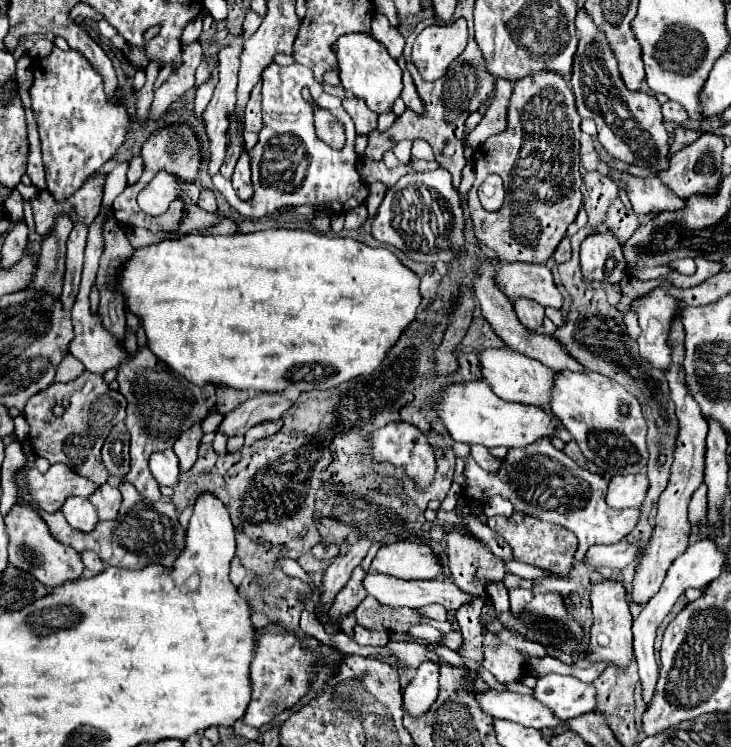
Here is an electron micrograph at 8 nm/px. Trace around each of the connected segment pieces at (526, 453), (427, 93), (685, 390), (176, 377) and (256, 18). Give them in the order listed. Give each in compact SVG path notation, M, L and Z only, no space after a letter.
M541 439L525 449L509 449L501 469L497 473L483 471L473 457L469 457L465 475L469 487L465 497L475 503L485 503L493 495L501 495L513 503L517 511L523 511L531 517L557 523L569 531L573 531L579 539L578 551L581 556L574 556L582 562L585 551L593 545L613 545L627 537L641 515L641 509L613 509L607 507L607 481L601 475L593 475L587 469L579 467L571 457L563 451L555 449L549 439Z
M413 33L407 37L407 45L405 45L405 61L407 61L407 69L415 81L417 93L421 99L425 99L425 113L415 113L413 109L407 109L403 115L399 115L393 123L391 129L387 129L385 133L373 131L369 135L369 145L365 149L365 157L367 159L375 159L381 161L385 151L391 151L395 147L395 143L403 141L403 139L423 139L433 147L435 153L435 161L439 163L441 169L447 169L451 173L453 179L453 187L459 189L461 183L461 171L465 167L465 157L463 157L463 129L465 129L465 119L477 111L481 105L487 103L487 99L493 95L495 91L495 79L491 79L491 75L487 75L487 71L483 71L483 55L481 51L477 51L477 45L469 45L475 47L475 51L465 51L461 61L453 63L447 71L447 75L443 75L437 81L425 81L419 71L413 67L411 61L411 47L413 47Z
M675 315L671 321L671 331L669 331L669 345L671 346L671 365L667 369L667 381L671 389L671 399L675 401L677 407L677 419L679 419L679 439L677 439L677 449L675 449L675 461L671 465L671 479L663 495L659 497L657 503L657 515L655 515L655 527L653 535L649 539L649 547L645 549L635 581L633 581L633 601L635 603L645 603L649 601L661 587L667 569L671 563L687 549L689 545L689 519L687 519L687 505L691 501L691 495L697 491L697 487L703 483L703 471L705 471L705 435L707 435L707 421L693 399L687 381L685 381L685 371L683 371L683 337L685 329L681 323L681 317Z
M143 345L137 347L135 355L117 367L119 391L127 397L127 429L131 433L131 471L127 481L131 481L143 497L159 499L161 491L157 481L149 471L149 457L155 451L173 447L179 431L185 431L195 423L195 419L205 419L209 407L215 405L215 387L207 383L205 387L195 387L179 373L175 373L167 363L157 359L153 351Z
M249 9L247 11L247 17L245 17L245 27L247 27L247 37L251 37L255 31L257 31L257 27L261 25L261 15L257 15L253 9Z

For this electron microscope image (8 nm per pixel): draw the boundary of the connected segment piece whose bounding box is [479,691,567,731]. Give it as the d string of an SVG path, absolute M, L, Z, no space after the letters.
M489 691L489 693L479 693L479 703L483 711L493 715L495 719L509 719L515 723L521 723L525 727L533 727L541 731L543 727L547 729L557 729L557 727L567 727L565 721L561 721L549 707L545 707L541 701L537 701L533 695L521 695L521 693L511 693L511 691Z

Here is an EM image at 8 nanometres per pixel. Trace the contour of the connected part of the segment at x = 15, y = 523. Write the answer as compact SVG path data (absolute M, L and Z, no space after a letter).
M15 505L9 515L5 517L5 527L9 533L9 539L13 545L9 545L9 563L19 569L19 571L27 571L31 573L39 583L43 583L47 589L53 589L69 579L79 579L85 565L81 561L81 555L59 543L57 539L51 537L47 523L43 521L43 517L35 511L35 509L25 509L21 505Z

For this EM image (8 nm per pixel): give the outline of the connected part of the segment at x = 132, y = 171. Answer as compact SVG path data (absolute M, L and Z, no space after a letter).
M133 157L133 159L131 159L129 173L127 173L127 179L129 179L129 183L135 183L135 181L139 181L141 173L143 173L143 159L141 159L141 157Z

